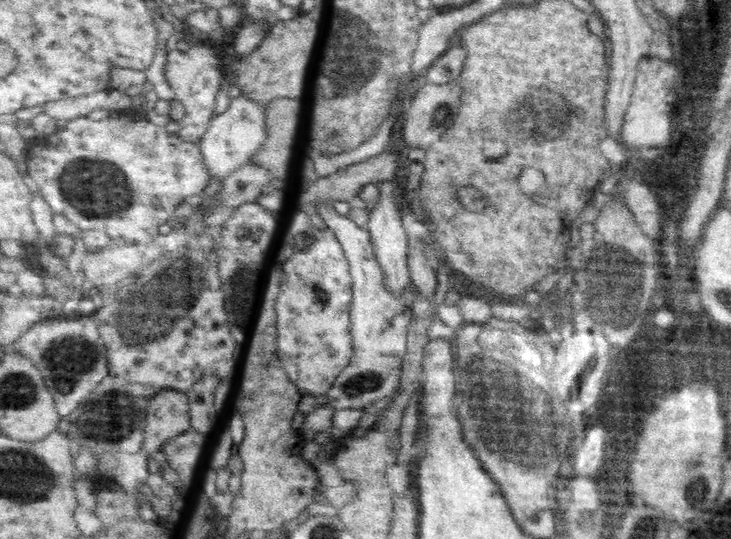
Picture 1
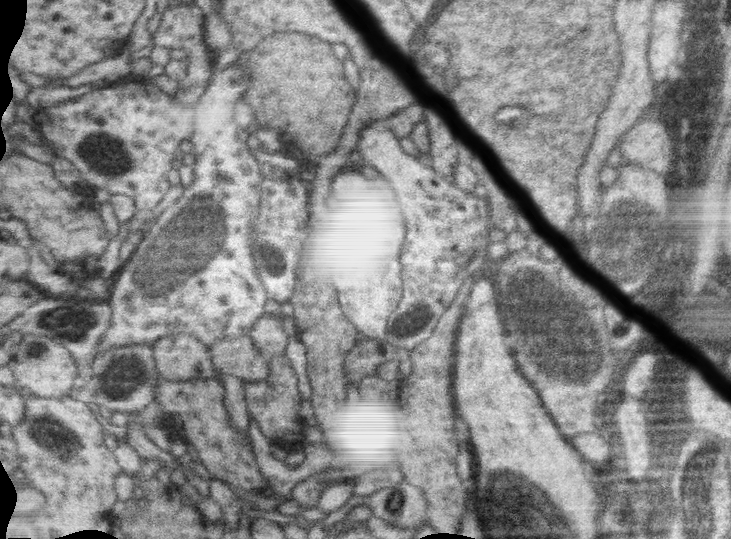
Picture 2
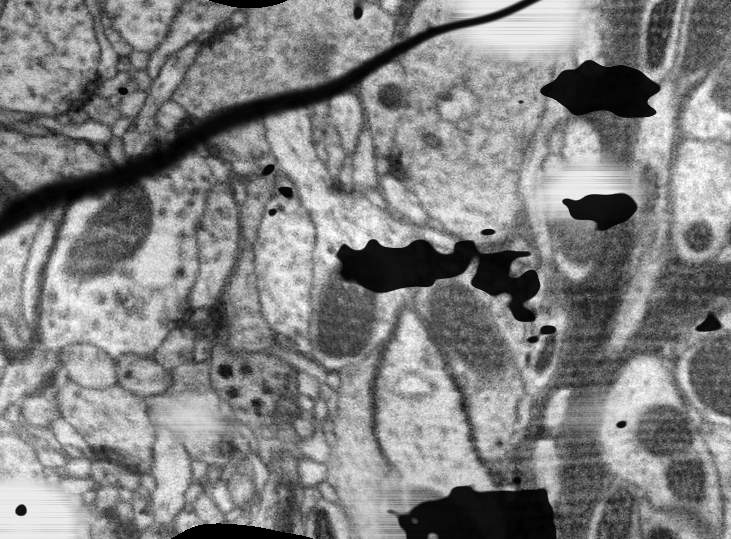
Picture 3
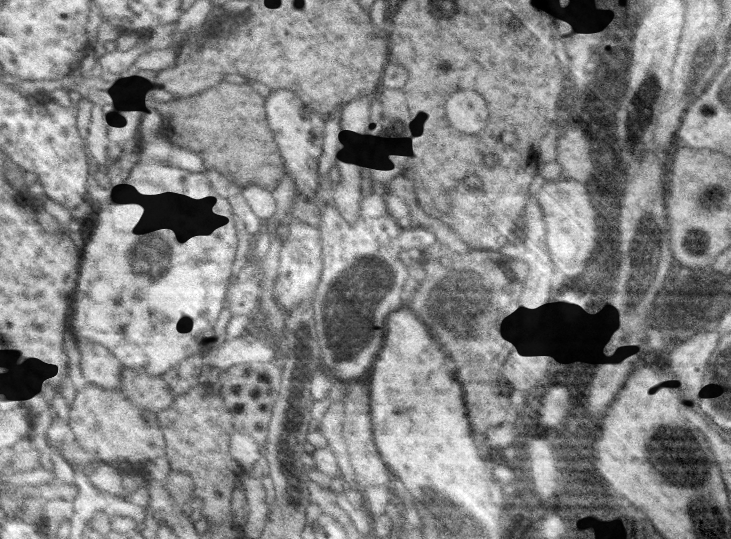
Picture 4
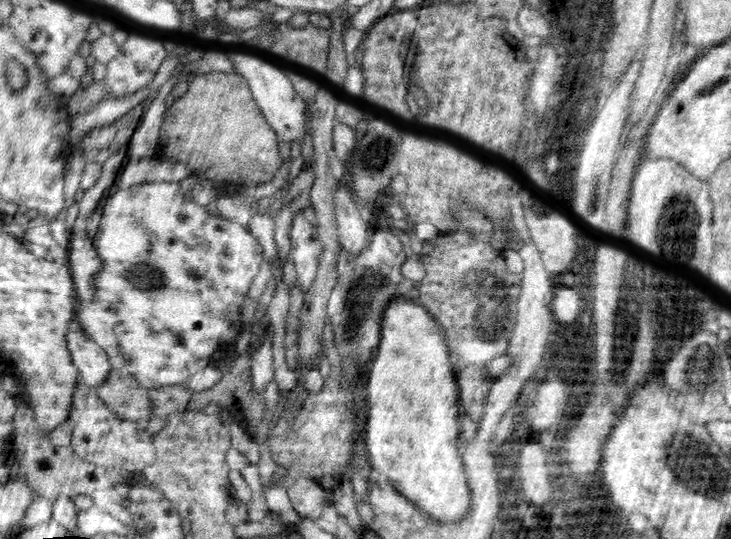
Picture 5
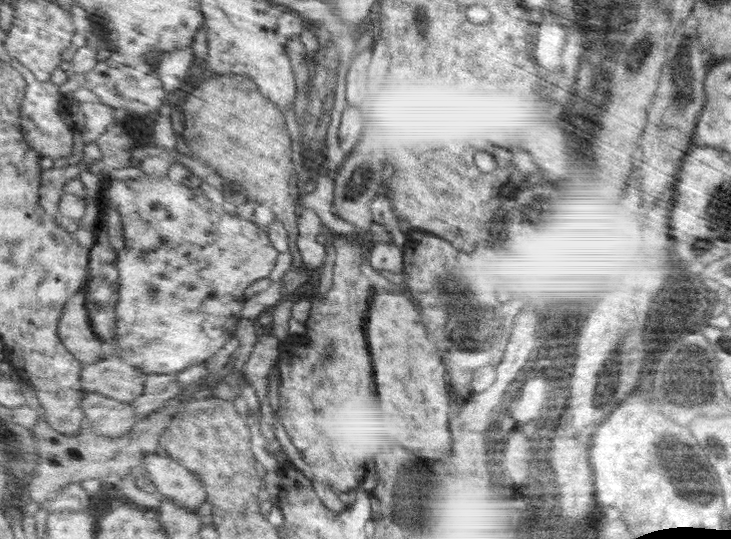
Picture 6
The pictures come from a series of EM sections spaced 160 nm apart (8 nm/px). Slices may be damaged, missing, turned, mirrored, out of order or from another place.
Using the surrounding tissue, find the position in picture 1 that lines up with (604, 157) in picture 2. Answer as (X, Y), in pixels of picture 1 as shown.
(580, 205)

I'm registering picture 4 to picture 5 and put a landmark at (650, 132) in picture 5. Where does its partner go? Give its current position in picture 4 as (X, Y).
(679, 117)

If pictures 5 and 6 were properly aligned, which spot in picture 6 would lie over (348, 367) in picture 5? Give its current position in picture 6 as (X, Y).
(348, 354)

